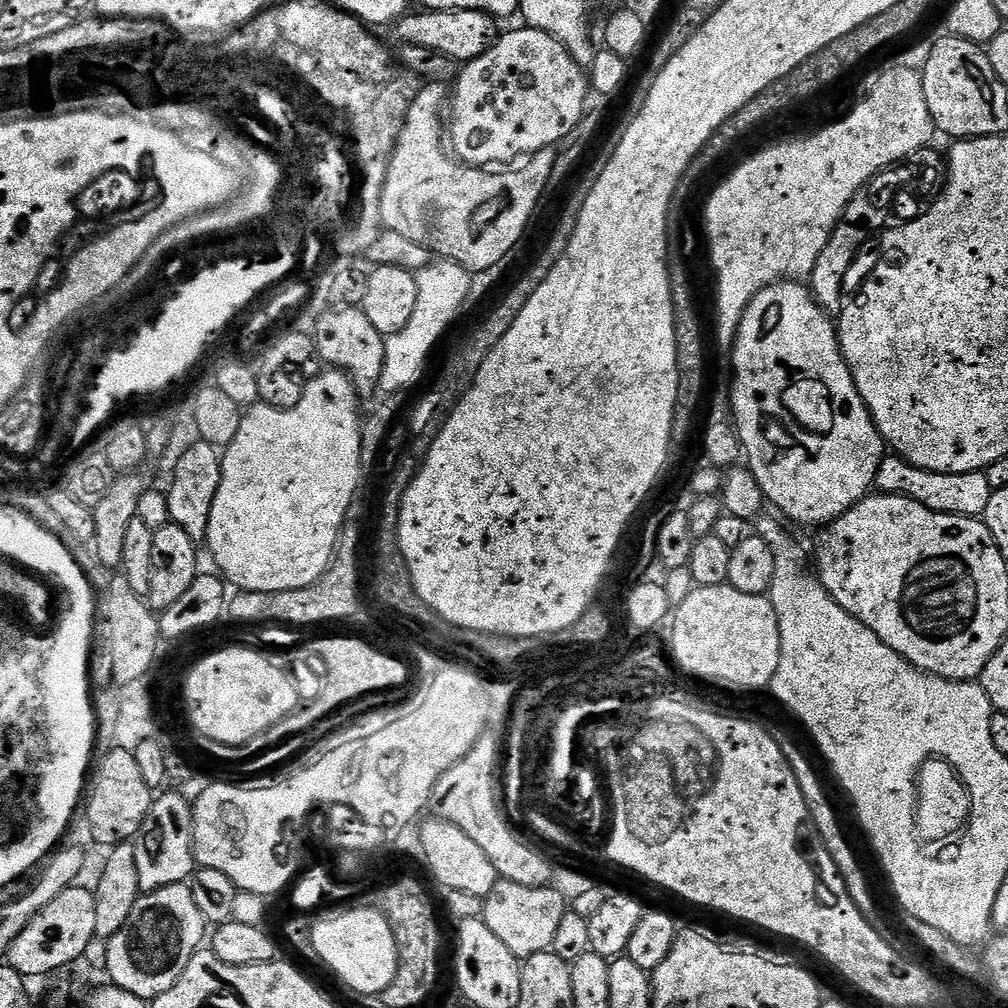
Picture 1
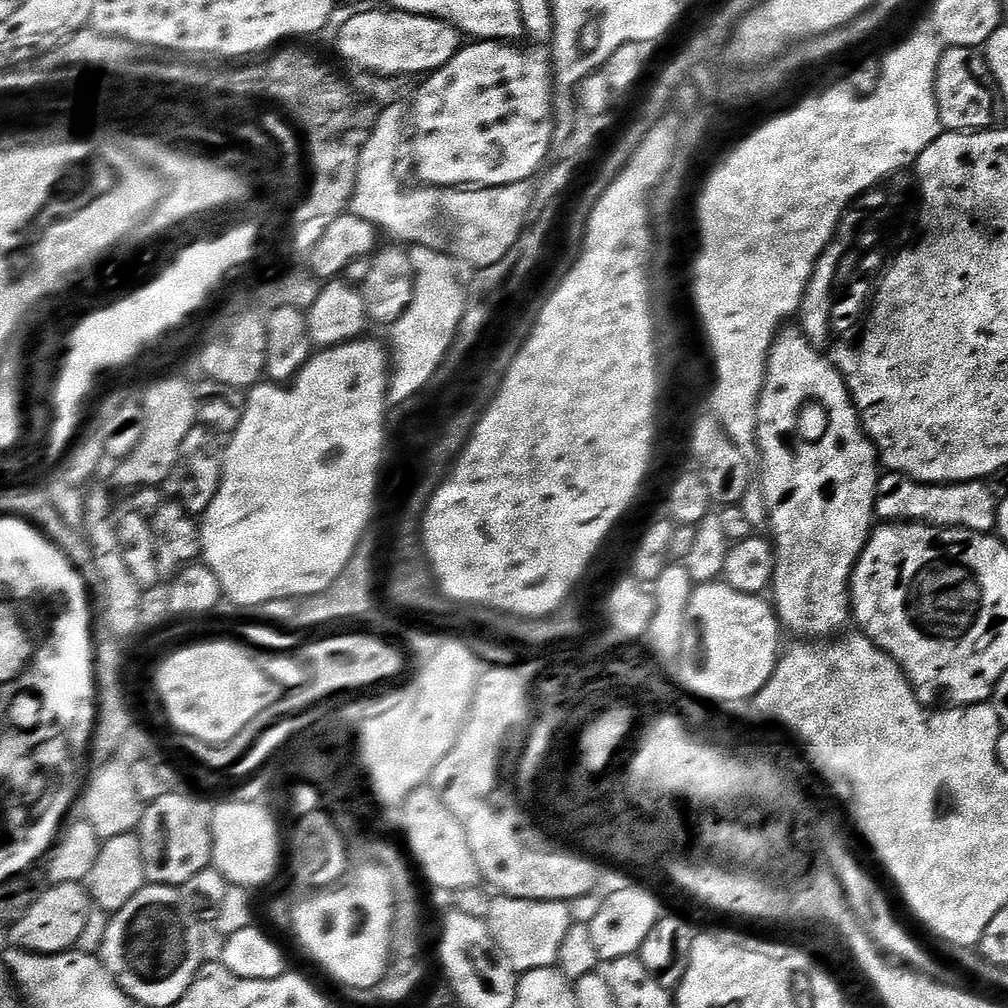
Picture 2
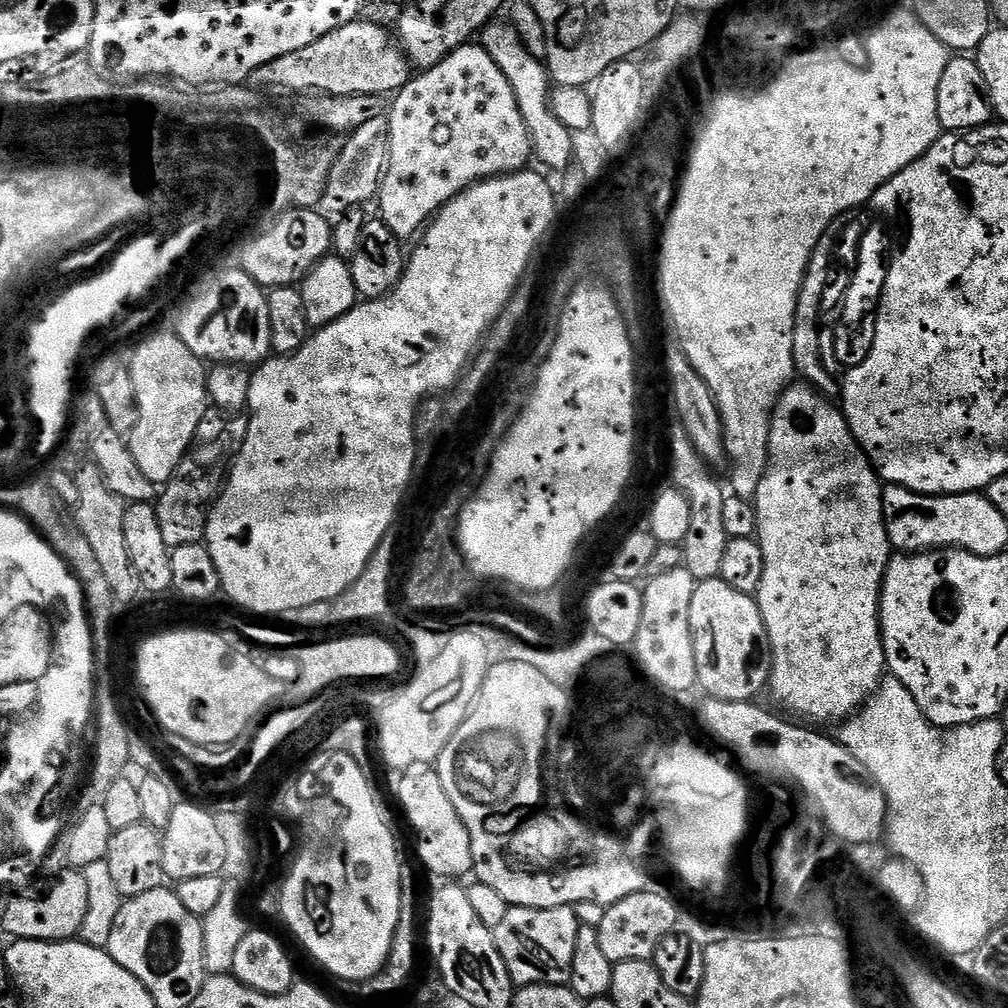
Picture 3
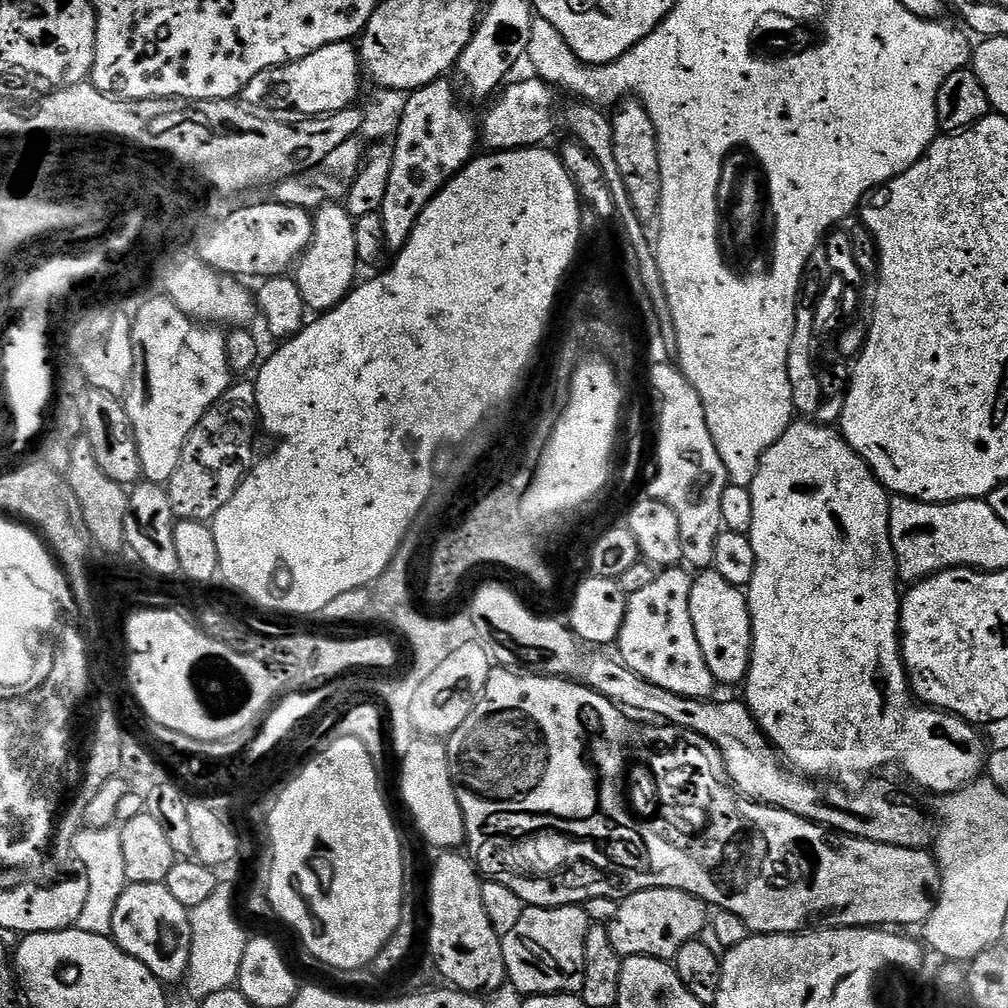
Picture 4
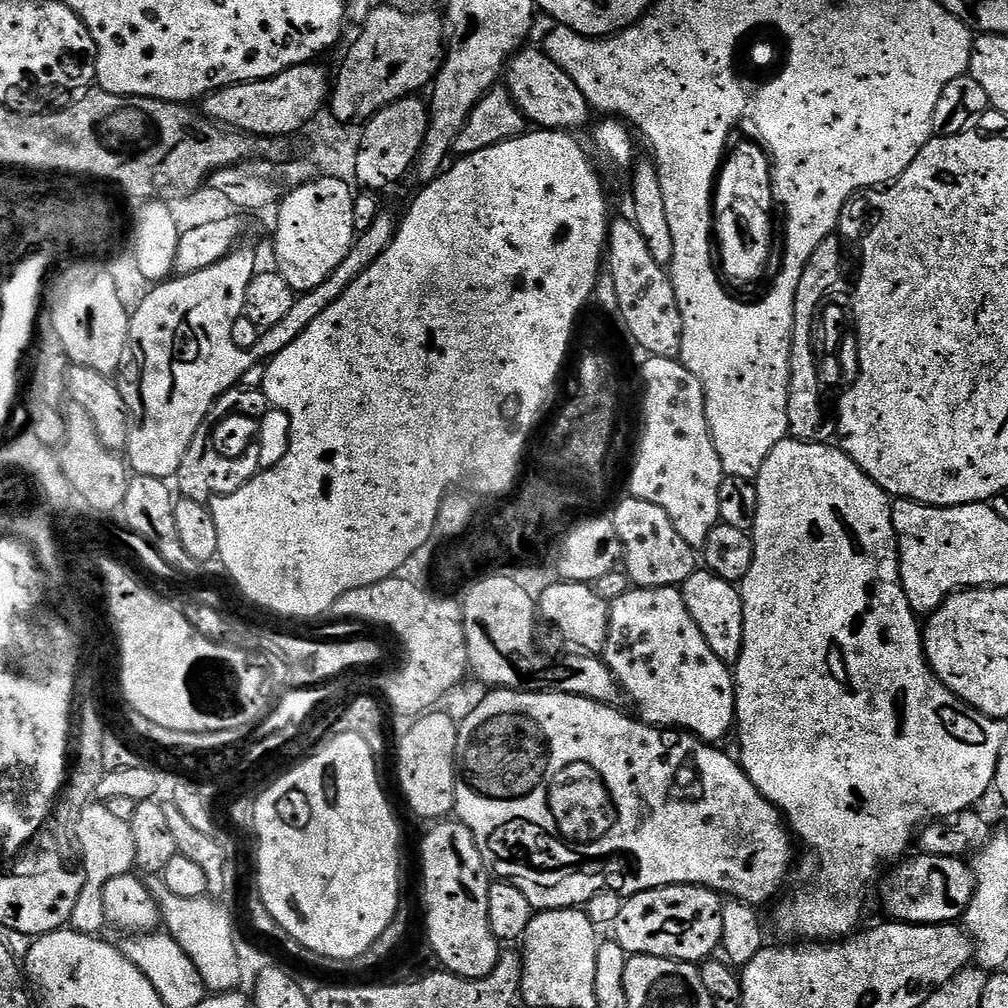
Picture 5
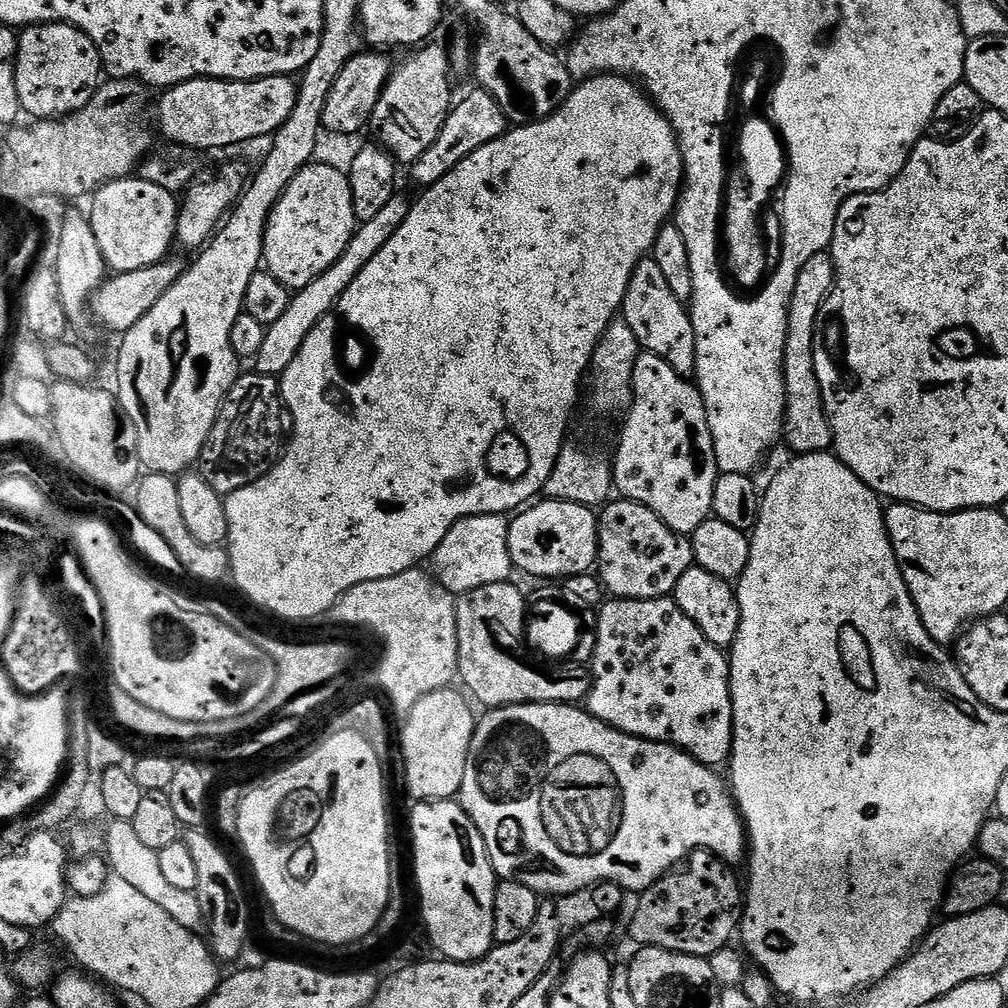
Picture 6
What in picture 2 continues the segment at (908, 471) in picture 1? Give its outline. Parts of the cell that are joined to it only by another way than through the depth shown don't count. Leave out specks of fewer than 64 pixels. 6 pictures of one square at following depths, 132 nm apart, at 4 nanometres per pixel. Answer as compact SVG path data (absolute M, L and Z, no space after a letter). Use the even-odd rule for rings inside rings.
M885 471L876 483L876 516L884 522L934 524L938 528L965 528L991 533L996 527L998 501L987 483L920 484L909 476Z

